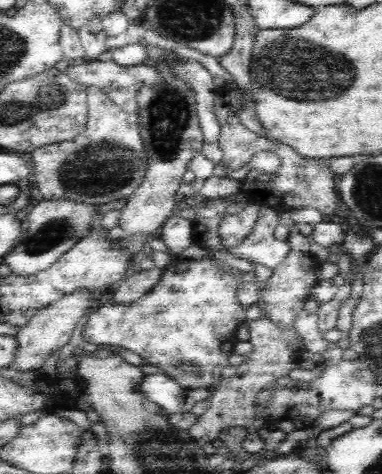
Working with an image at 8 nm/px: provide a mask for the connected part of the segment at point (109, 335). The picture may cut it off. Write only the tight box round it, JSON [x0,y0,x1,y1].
[82,256,247,391]

